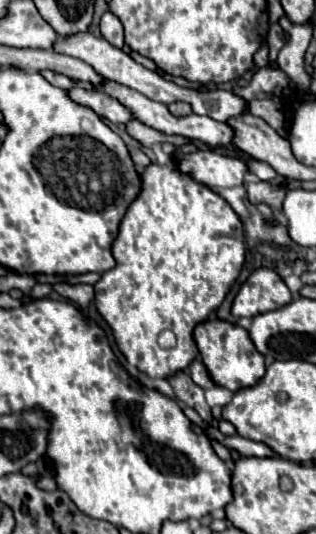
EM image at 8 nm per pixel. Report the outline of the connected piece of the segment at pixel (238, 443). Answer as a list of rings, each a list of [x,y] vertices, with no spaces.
[[[209,428],[207,434],[209,434],[209,438],[215,438],[215,440],[219,440],[221,444],[225,444],[227,448],[237,450],[241,456],[259,456],[259,458],[273,456],[273,452],[271,452],[265,444],[261,444],[261,442],[253,442],[253,440],[247,440],[247,438],[241,438],[241,436],[227,438],[227,436],[223,436],[219,430],[215,430],[215,428]]]

